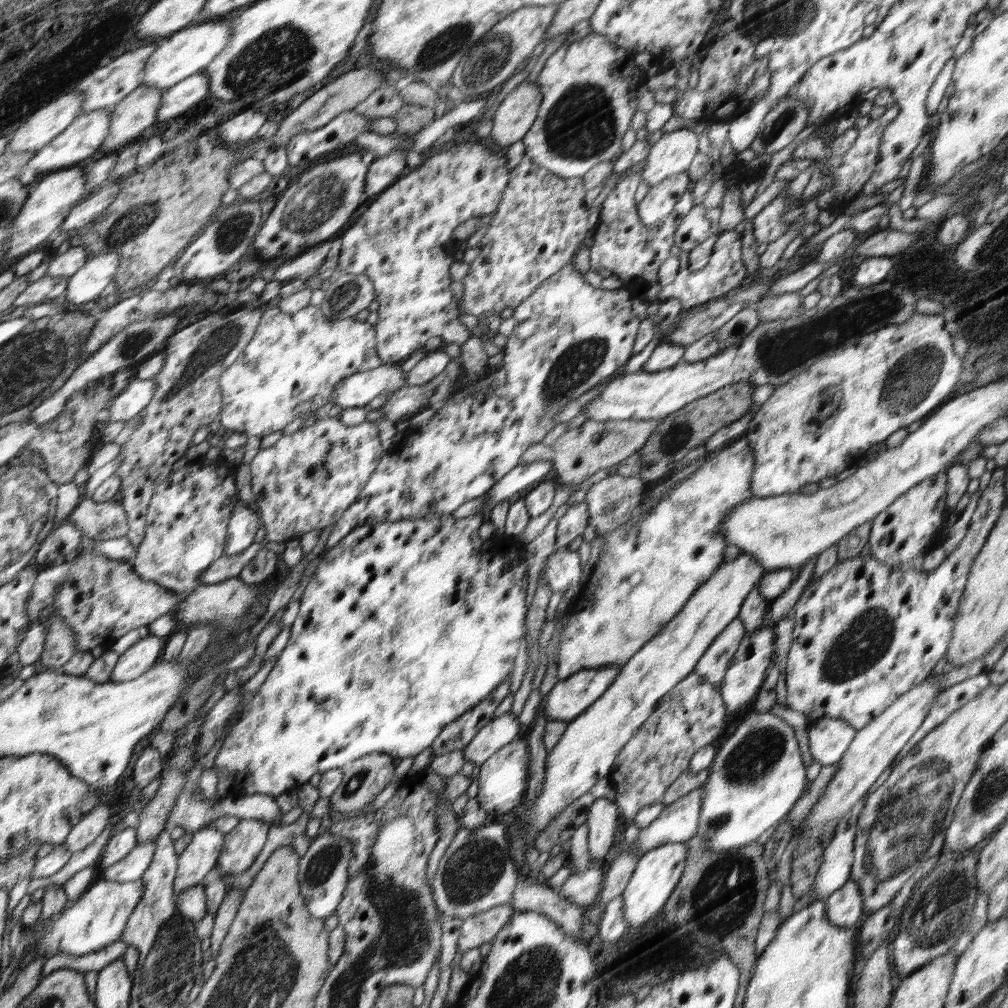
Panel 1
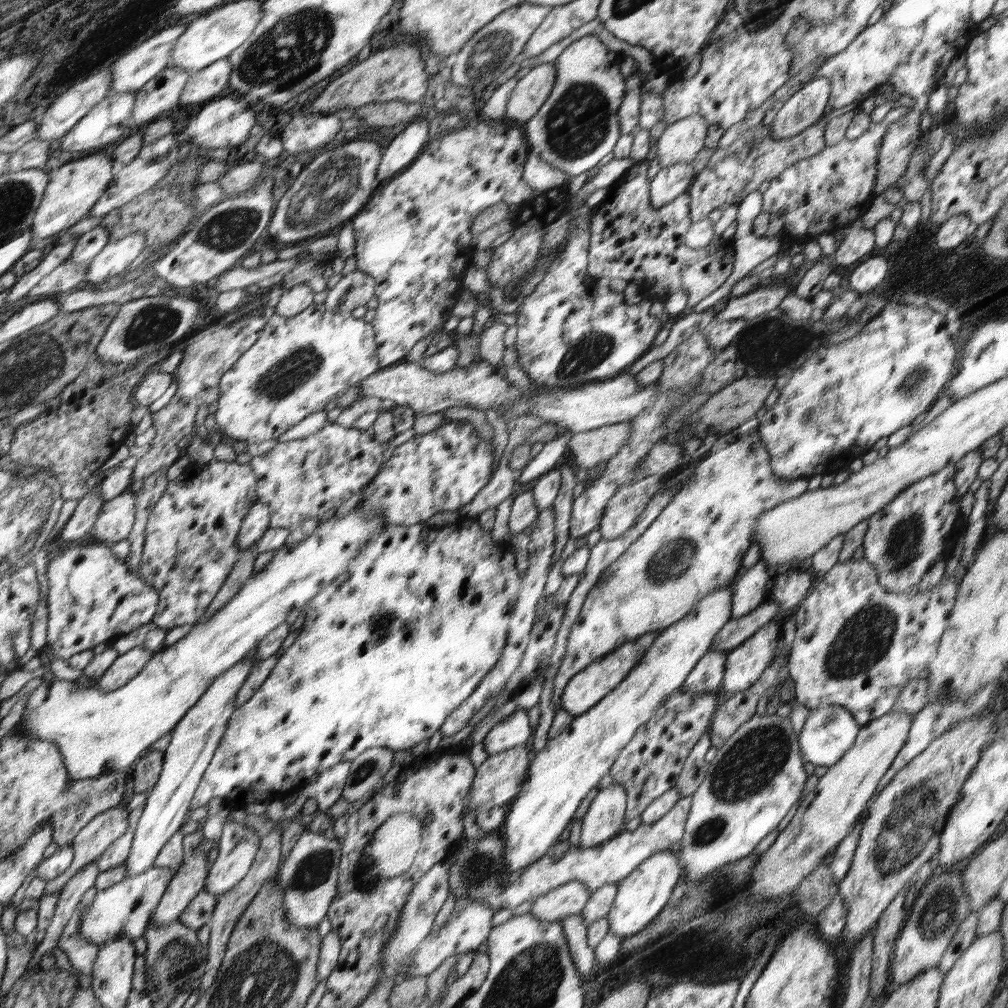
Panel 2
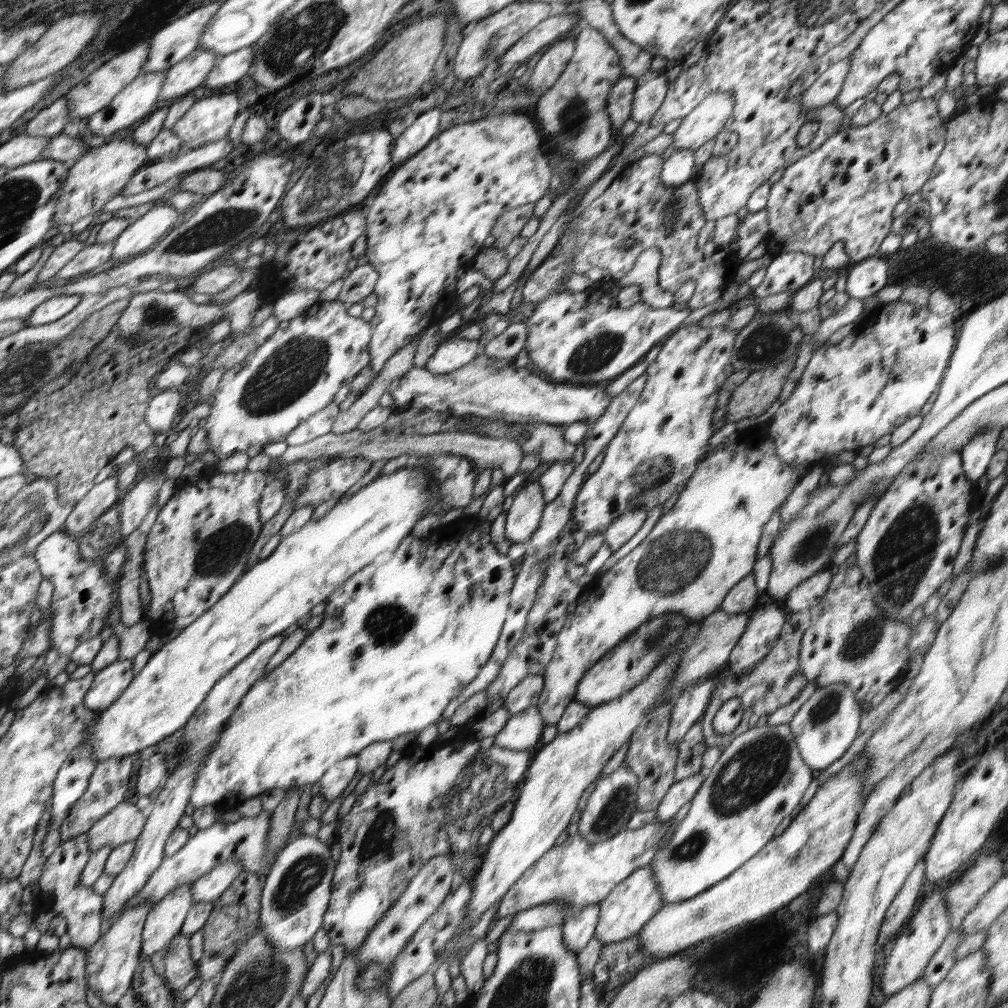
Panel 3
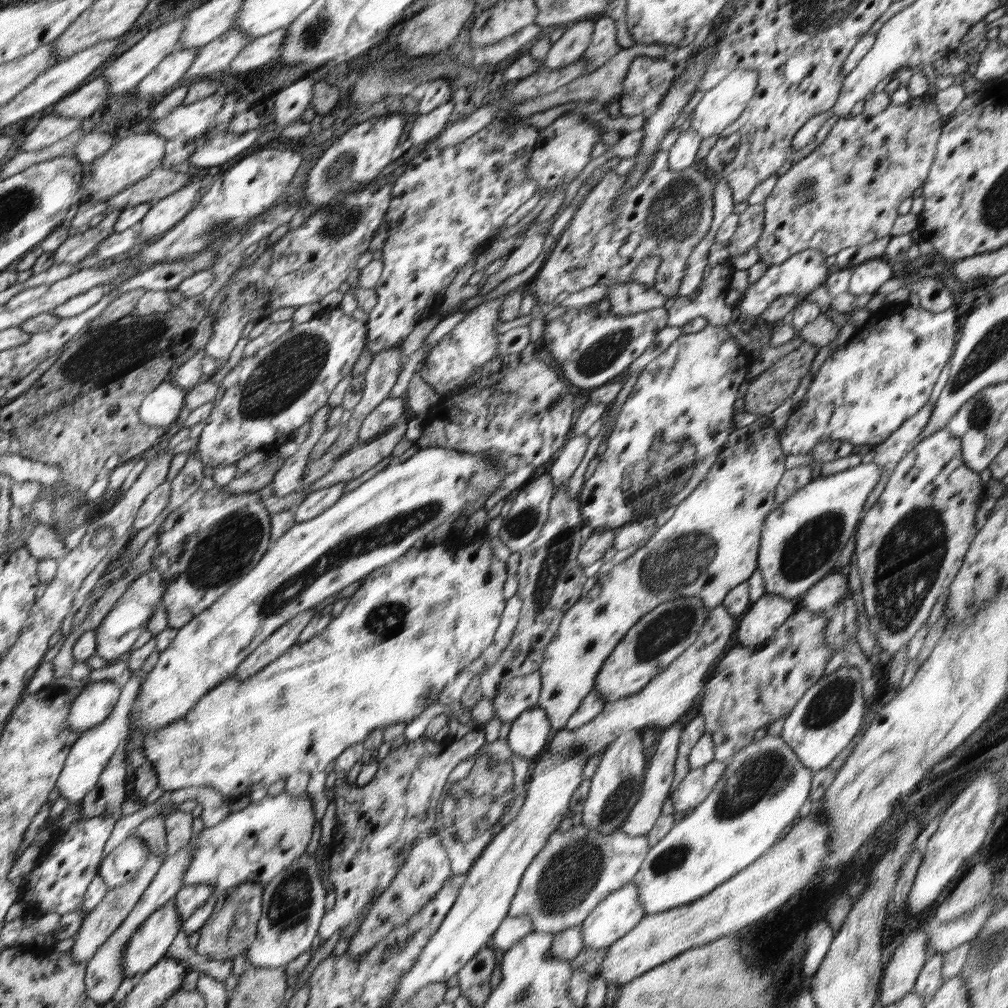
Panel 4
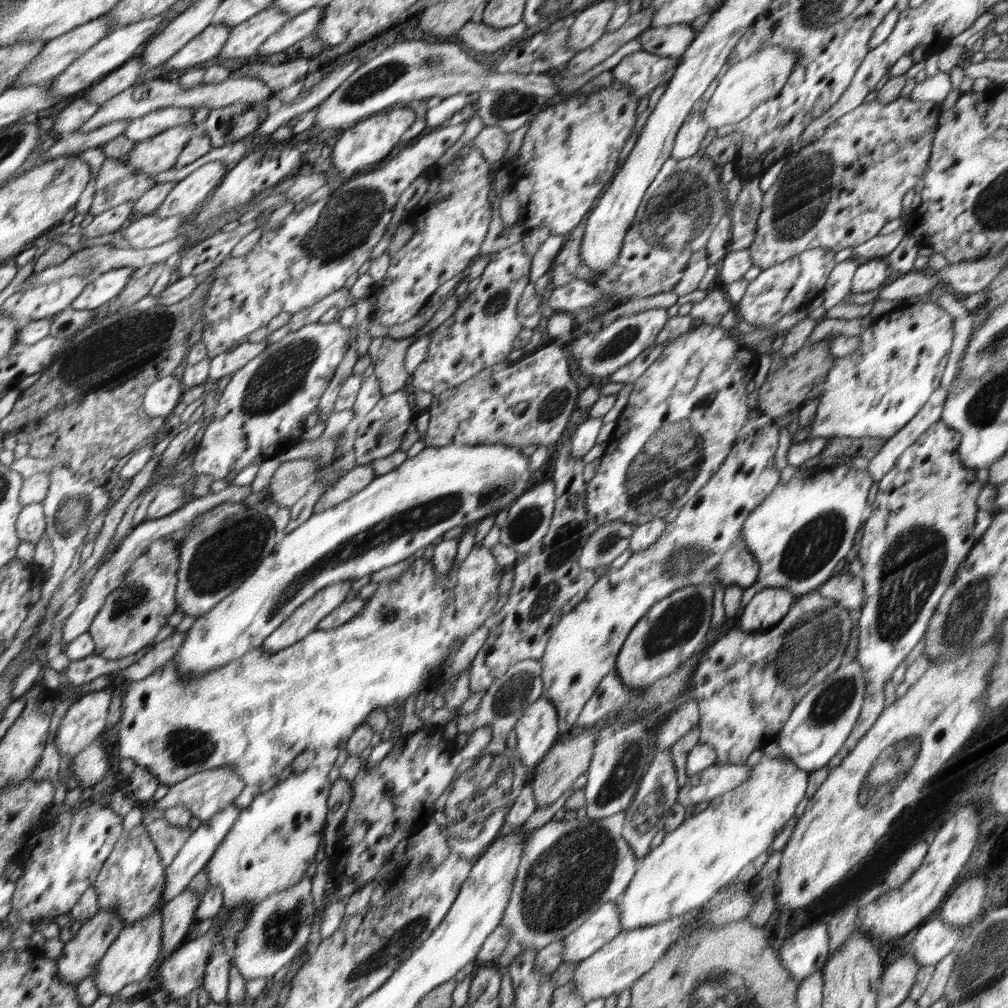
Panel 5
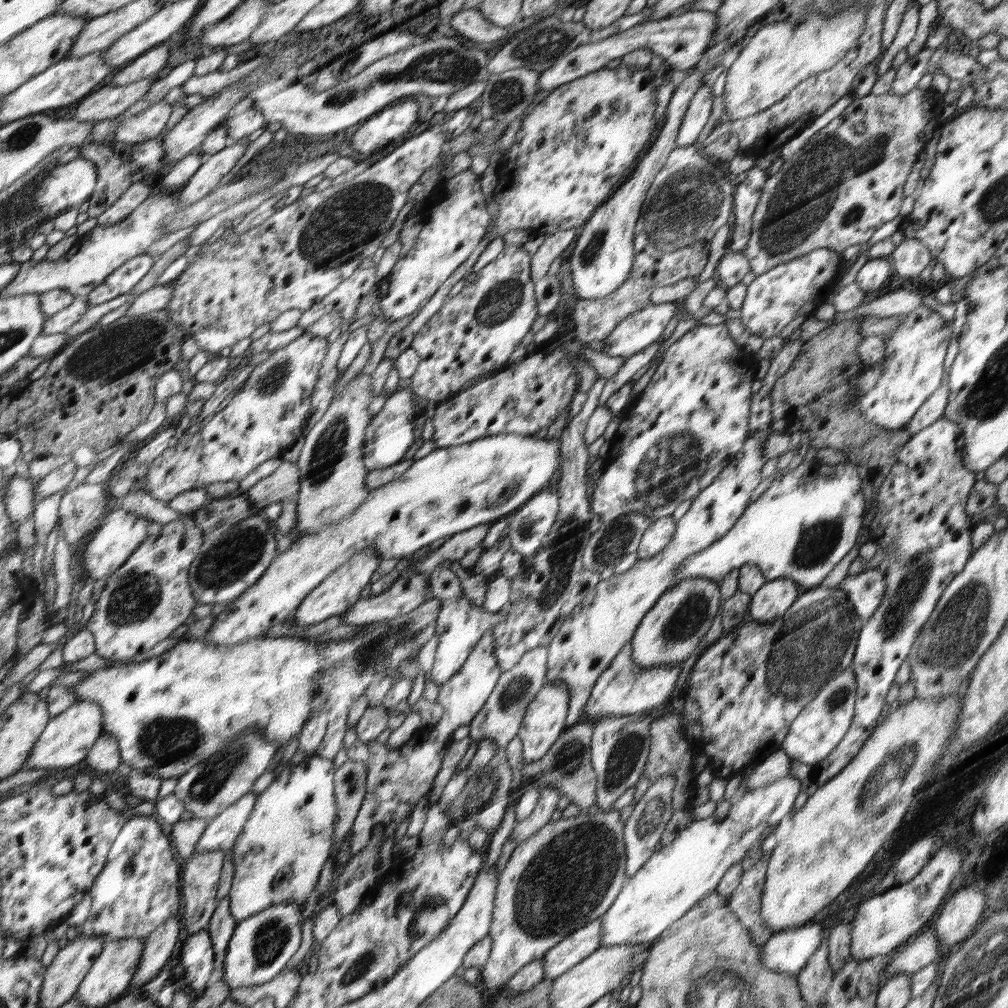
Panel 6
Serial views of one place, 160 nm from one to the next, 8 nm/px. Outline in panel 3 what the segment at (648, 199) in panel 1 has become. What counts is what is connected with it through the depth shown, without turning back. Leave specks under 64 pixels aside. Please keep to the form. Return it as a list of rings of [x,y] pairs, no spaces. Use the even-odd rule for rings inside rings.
[[[694,150],[675,151],[668,159],[664,160],[663,167],[659,172],[660,181],[666,187],[678,187],[692,180],[695,158]]]

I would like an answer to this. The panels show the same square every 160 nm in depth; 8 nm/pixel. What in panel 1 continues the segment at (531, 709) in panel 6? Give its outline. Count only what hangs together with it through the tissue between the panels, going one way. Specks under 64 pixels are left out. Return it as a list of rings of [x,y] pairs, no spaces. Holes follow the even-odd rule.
[[[511,712],[494,717],[483,726],[463,750],[463,760],[481,765],[512,740],[518,738],[520,721]]]

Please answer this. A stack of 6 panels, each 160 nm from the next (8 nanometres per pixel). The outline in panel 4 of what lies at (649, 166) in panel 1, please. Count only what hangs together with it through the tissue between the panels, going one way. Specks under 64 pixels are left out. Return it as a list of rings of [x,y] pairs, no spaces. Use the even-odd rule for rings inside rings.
[[[754,68],[730,72],[718,85],[704,94],[704,98],[694,110],[691,128],[703,139],[719,136],[722,131],[733,126],[740,119],[742,112],[748,106],[748,101],[754,98],[756,86],[758,86],[758,71]]]

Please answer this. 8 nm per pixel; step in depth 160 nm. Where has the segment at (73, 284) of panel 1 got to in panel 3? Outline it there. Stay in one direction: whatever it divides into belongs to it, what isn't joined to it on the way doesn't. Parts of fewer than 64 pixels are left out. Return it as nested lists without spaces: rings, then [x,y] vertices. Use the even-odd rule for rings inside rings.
[[[162,204],[134,220],[115,239],[112,260],[122,262],[127,256],[137,256],[150,248],[177,224],[179,213],[170,204]]]

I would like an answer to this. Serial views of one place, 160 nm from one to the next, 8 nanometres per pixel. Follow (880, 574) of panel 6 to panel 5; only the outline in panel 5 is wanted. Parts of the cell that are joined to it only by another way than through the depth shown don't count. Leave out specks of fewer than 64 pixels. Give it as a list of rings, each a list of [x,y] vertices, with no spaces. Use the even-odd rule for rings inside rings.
[[[847,571],[843,575],[830,577],[817,592],[844,609],[857,611],[857,614],[860,614],[865,603],[863,577]]]

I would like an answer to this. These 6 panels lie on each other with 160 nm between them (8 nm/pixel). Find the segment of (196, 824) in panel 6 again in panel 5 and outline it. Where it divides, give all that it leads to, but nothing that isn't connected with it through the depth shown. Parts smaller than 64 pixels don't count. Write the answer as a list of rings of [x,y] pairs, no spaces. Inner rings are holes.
[[[163,818],[155,819],[145,829],[149,831],[149,837],[157,845],[157,853],[166,864],[174,860],[185,840],[191,835],[189,827],[172,826]]]

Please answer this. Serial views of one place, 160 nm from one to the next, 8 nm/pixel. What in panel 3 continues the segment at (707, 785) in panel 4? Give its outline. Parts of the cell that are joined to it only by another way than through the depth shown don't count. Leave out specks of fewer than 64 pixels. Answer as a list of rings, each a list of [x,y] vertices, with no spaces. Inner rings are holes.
[[[705,771],[685,778],[681,781],[674,781],[668,792],[664,795],[662,804],[658,806],[657,820],[659,822],[669,821],[684,804],[690,804],[695,792],[700,788],[705,779]]]

